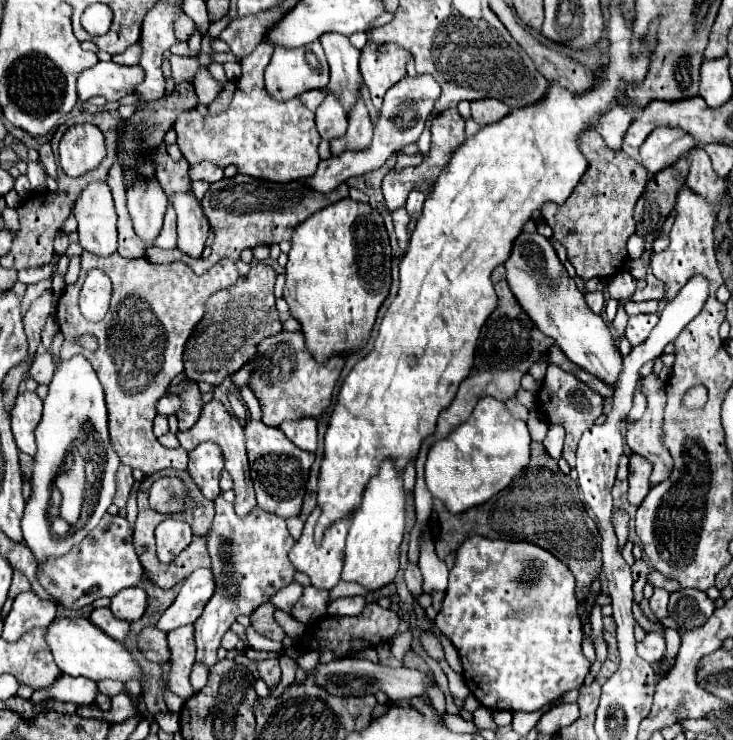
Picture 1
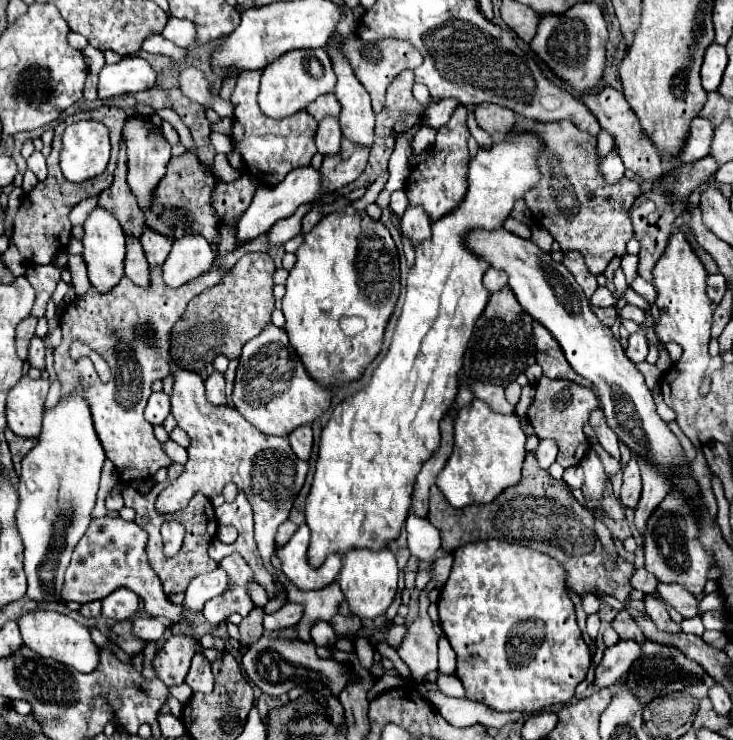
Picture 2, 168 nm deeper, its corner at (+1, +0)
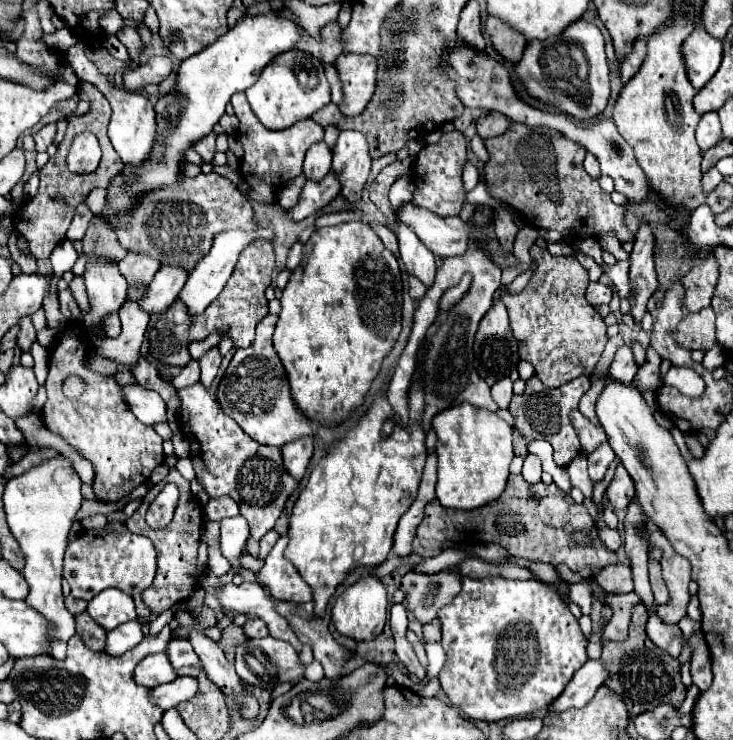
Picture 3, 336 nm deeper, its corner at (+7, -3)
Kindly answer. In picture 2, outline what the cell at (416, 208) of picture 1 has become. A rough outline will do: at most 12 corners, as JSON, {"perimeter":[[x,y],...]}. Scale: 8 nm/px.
{"perimeter":[[407,208],[401,230],[413,246],[431,238],[423,208]]}

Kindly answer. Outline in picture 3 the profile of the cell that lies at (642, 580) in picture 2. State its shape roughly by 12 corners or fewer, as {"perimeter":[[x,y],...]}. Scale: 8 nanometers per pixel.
{"perimeter":[[627,565],[603,567],[595,581],[609,593],[631,593]]}

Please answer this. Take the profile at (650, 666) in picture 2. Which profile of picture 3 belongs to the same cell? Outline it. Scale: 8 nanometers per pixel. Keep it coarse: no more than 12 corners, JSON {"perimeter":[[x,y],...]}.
{"perimeter":[[645,605],[629,637],[603,639],[605,681],[631,717],[659,703],[681,707],[681,661],[645,635]]}

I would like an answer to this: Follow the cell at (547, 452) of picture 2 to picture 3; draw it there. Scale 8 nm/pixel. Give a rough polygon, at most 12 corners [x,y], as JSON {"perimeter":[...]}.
{"perimeter":[[527,455],[523,477],[529,483],[541,481],[541,461]]}

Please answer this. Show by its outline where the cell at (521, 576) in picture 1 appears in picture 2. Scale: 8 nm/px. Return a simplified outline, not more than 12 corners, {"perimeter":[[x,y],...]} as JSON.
{"perimeter":[[503,540],[439,594],[465,698],[567,704],[591,654],[563,568]]}

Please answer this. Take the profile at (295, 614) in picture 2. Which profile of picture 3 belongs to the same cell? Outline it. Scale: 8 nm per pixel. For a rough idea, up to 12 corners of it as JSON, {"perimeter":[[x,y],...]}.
{"perimeter":[[247,619],[243,625],[247,637],[267,637],[263,619]]}

